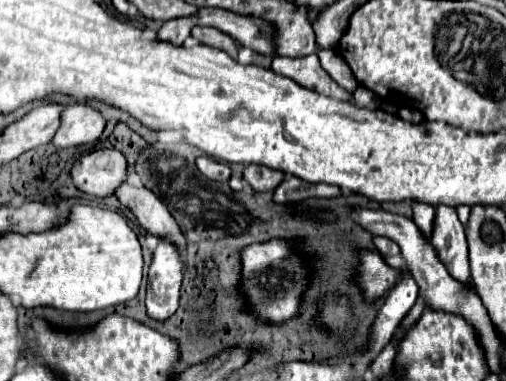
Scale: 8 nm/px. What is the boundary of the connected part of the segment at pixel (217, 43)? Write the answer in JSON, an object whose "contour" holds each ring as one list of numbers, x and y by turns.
{"contour":[[192,27,192,37,196,41,200,41,202,45,208,45,208,47,216,47,216,49,222,49,226,51,232,59,238,57,238,49,236,49,236,43,232,37,224,35,222,31,214,29,214,27]]}

